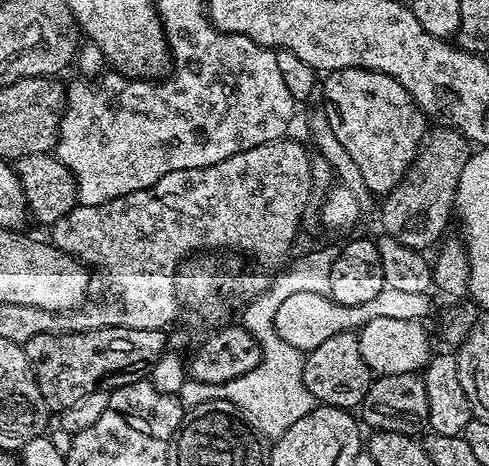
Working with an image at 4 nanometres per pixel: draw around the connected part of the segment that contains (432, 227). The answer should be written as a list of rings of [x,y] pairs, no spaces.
[[[448,126],[436,127],[426,131],[417,149],[417,157],[404,178],[390,192],[384,193],[382,200],[385,201],[381,204],[380,231],[397,242],[403,242],[403,246],[418,250],[429,250],[433,243],[436,245],[445,236],[449,216],[451,220],[455,212],[459,174],[463,174],[463,166],[467,166],[471,155],[471,142],[462,132]]]

